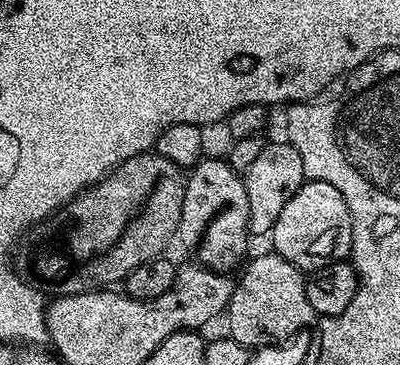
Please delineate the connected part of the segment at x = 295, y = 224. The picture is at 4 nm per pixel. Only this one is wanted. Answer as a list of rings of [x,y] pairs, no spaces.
[[[323,180],[303,184],[300,191],[288,198],[288,206],[280,210],[280,218],[276,218],[276,226],[271,230],[269,239],[274,240],[273,251],[303,270],[327,268],[330,264],[345,261],[350,256],[352,246],[352,218],[340,190],[336,190],[336,186],[328,186],[328,182]]]

